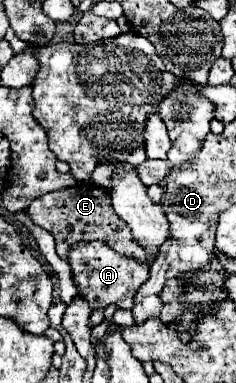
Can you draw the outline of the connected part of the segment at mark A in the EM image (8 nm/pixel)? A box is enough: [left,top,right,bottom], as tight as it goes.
[68,242,148,310]

